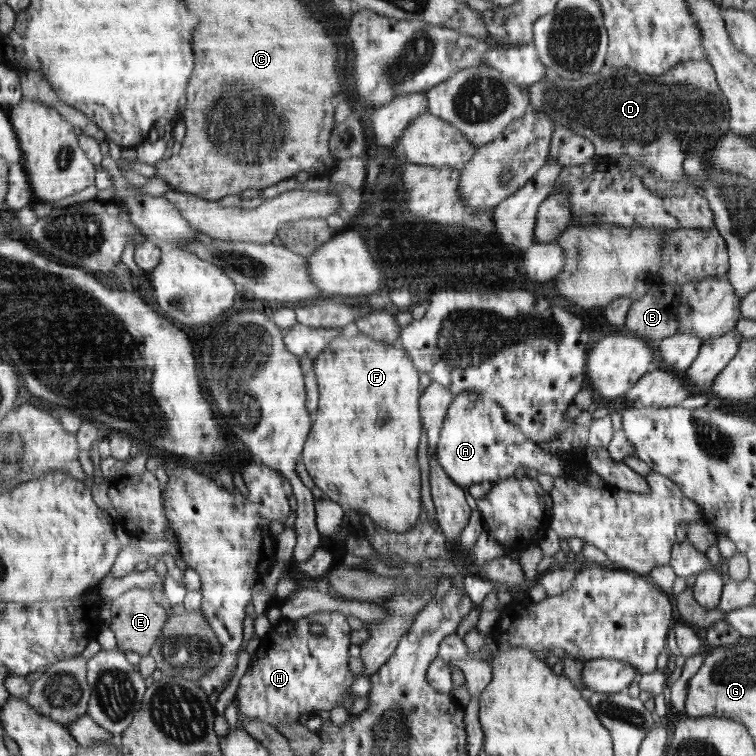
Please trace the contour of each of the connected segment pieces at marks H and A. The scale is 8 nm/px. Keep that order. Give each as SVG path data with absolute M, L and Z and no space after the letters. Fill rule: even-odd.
M340 612L314 613L306 618L300 618L292 622L282 621L273 627L262 639L262 643L252 654L248 670L240 680L240 687L236 693L238 700L237 728L244 728L244 721L248 717L260 719L278 728L280 723L298 721L298 717L306 711L317 713L318 711L330 712L337 705L343 705L346 710L354 703L354 700L345 699L345 691L352 685L352 674L348 668L348 622L344 622L344 614ZM320 623L325 627L325 632L314 638L310 634L310 624Z
M470 391L460 392L460 394L454 395L452 400L440 430L436 454L440 466L456 484L461 485L462 488L470 488L473 484L480 484L484 481L493 483L524 472L528 468L536 468L538 472L546 472L554 477L564 475L566 462L559 456L552 456L544 452L538 444L530 440L520 425L514 424L508 419L505 409L496 400L482 398Z

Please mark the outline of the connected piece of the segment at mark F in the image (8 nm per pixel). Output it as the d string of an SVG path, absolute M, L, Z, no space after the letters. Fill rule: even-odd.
M358 333L356 336L339 335L330 342L325 352L314 358L312 369L318 383L318 404L313 428L302 450L303 461L315 485L324 497L341 507L366 514L379 527L390 532L410 532L421 520L420 468L418 446L422 438L422 424L418 416L418 370L406 349Z

